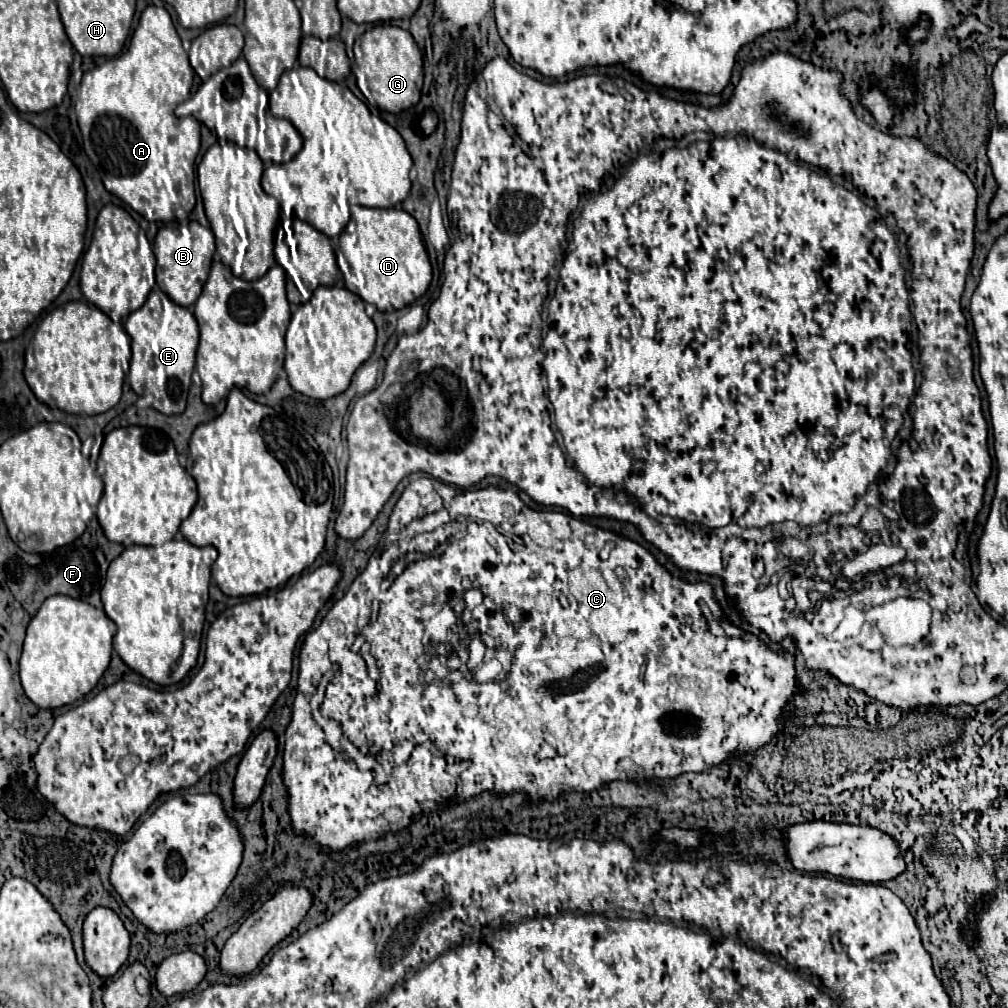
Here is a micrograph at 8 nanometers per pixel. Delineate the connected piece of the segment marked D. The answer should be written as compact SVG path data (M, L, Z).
M361 205L351 207L351 219L357 225L351 221L339 241L343 255L351 265L351 271L361 281L357 283L357 295L367 303L373 303L379 311L397 311L419 299L427 291L433 279L433 271L417 221L403 209L369 208Z

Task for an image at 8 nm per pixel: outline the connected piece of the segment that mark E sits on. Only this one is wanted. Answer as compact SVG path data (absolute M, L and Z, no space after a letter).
M153 289L145 305L129 315L124 328L131 337L133 353L129 371L131 389L137 395L151 395L153 407L165 415L183 413L199 343L199 327L193 313L187 307L175 305L165 293Z

